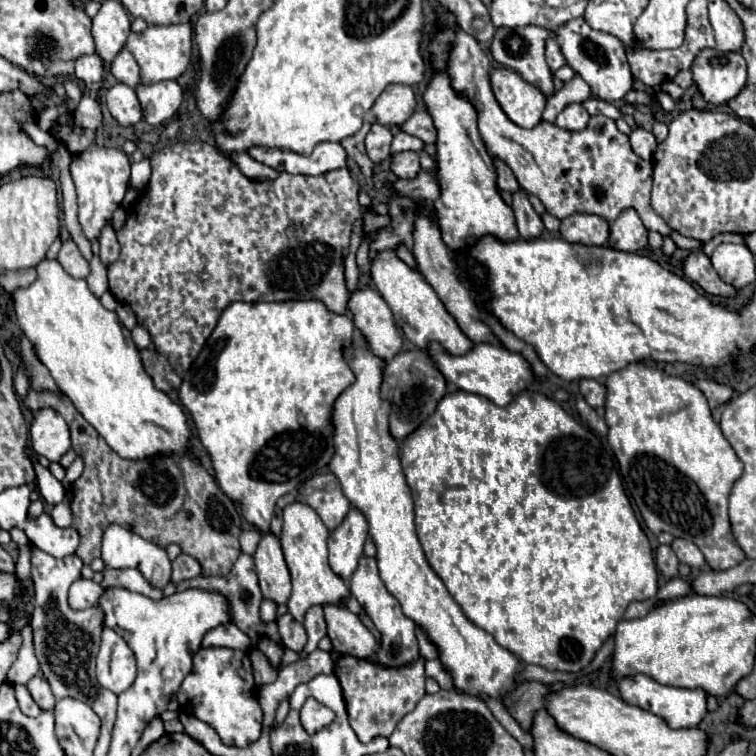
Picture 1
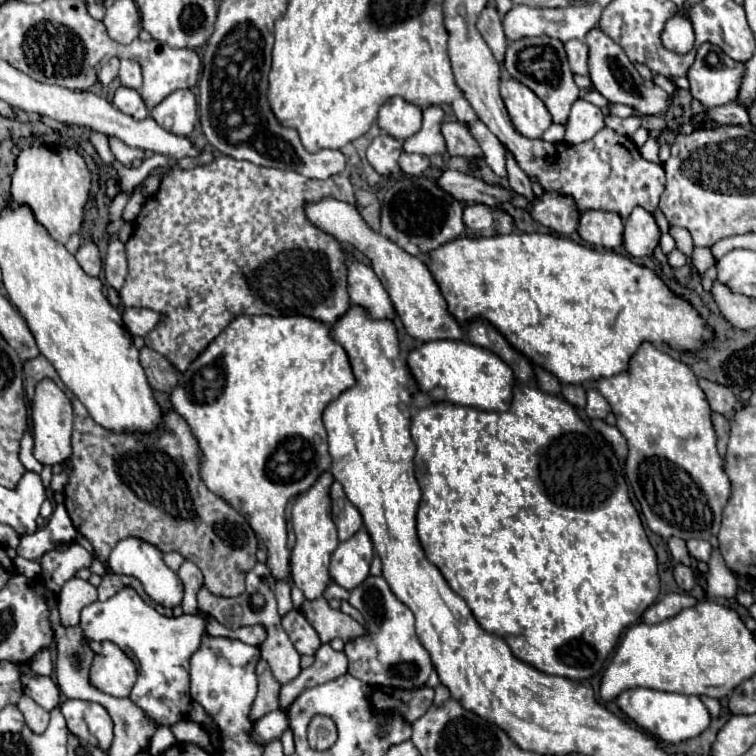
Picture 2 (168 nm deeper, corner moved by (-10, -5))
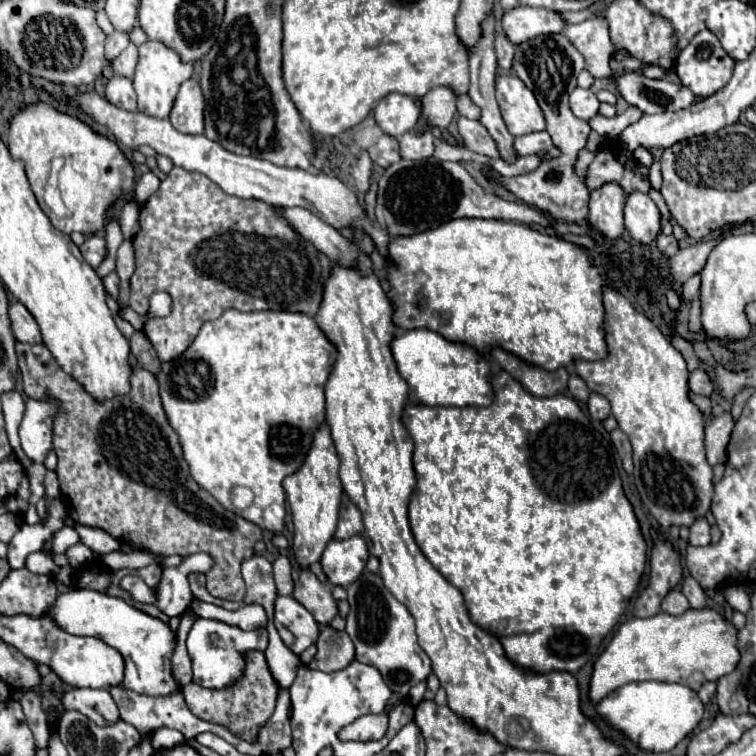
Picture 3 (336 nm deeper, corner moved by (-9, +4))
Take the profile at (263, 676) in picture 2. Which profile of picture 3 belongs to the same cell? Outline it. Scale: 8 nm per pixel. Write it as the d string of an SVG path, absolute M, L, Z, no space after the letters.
M247 651L245 653L245 667L241 671L241 677L225 689L205 689L197 683L189 683L189 685L183 687L185 701L197 717L201 717L209 723L223 725L233 735L237 735L237 737L241 737L249 743L257 741L257 733L261 731L261 727L271 717L271 713L275 709L277 691L279 691L279 685L273 679L273 675L267 667L265 655L261 651Z

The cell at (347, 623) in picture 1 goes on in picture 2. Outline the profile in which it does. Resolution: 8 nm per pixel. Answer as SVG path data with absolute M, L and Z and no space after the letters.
M326 598L318 600L304 600L302 612L308 618L308 622L314 626L322 642L330 642L334 638L340 638L342 642L366 636L366 628L358 624L354 618L340 610L332 610L326 602Z

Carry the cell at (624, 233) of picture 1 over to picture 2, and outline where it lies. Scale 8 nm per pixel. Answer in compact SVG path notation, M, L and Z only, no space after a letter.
M634 208L628 220L624 222L624 248L630 256L642 258L652 256L658 246L660 228L650 212L644 208Z

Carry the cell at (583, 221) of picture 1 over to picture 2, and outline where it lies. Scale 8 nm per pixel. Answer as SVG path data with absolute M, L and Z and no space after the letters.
M588 210L580 216L578 234L590 246L602 246L606 250L614 250L622 244L622 220L618 214Z

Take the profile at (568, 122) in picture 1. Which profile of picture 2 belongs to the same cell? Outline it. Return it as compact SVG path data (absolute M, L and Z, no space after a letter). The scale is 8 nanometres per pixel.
M578 98L571 107L568 124L566 124L566 144L578 144L590 140L604 126L602 110L582 98Z

